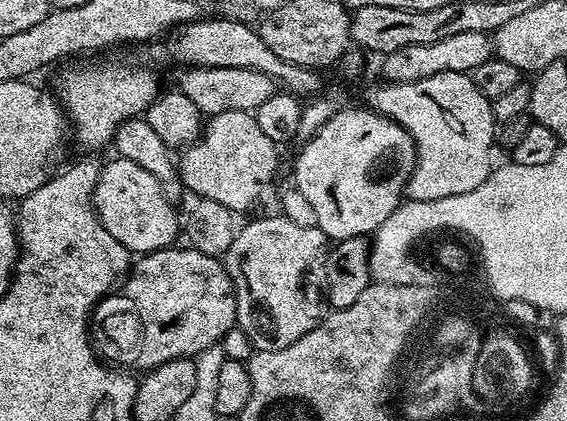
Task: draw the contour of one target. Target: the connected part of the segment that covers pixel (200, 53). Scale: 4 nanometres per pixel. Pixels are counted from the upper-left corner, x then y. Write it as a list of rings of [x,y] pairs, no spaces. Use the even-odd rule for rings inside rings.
[[[202,16],[186,26],[178,26],[168,35],[165,50],[182,67],[210,66],[211,68],[255,68],[276,80],[288,93],[298,96],[313,96],[322,89],[321,74],[309,70],[306,66],[289,64],[287,60],[279,60],[267,44],[263,44],[260,33],[247,23],[237,23],[218,16]],[[318,89],[318,90],[317,90]],[[317,90],[317,91],[316,91]]]

